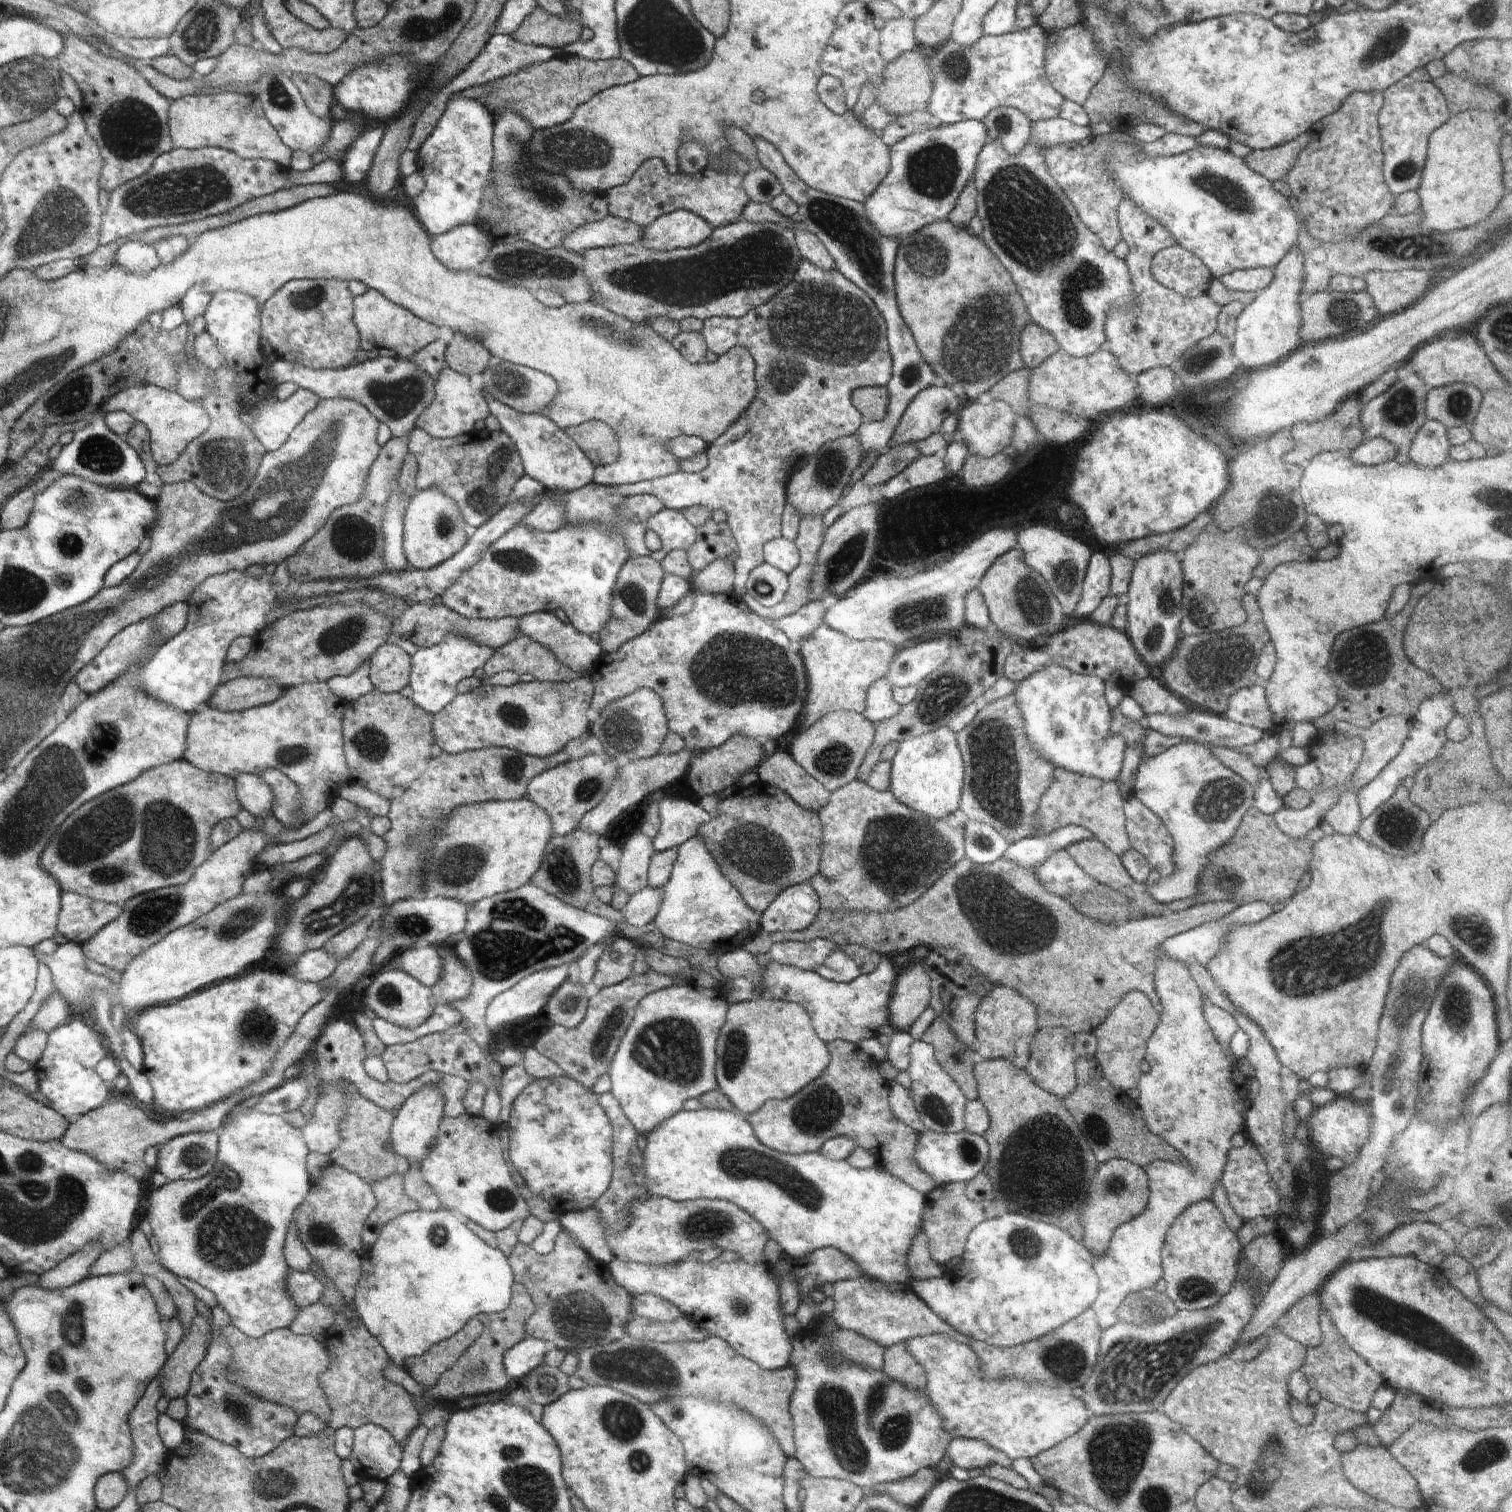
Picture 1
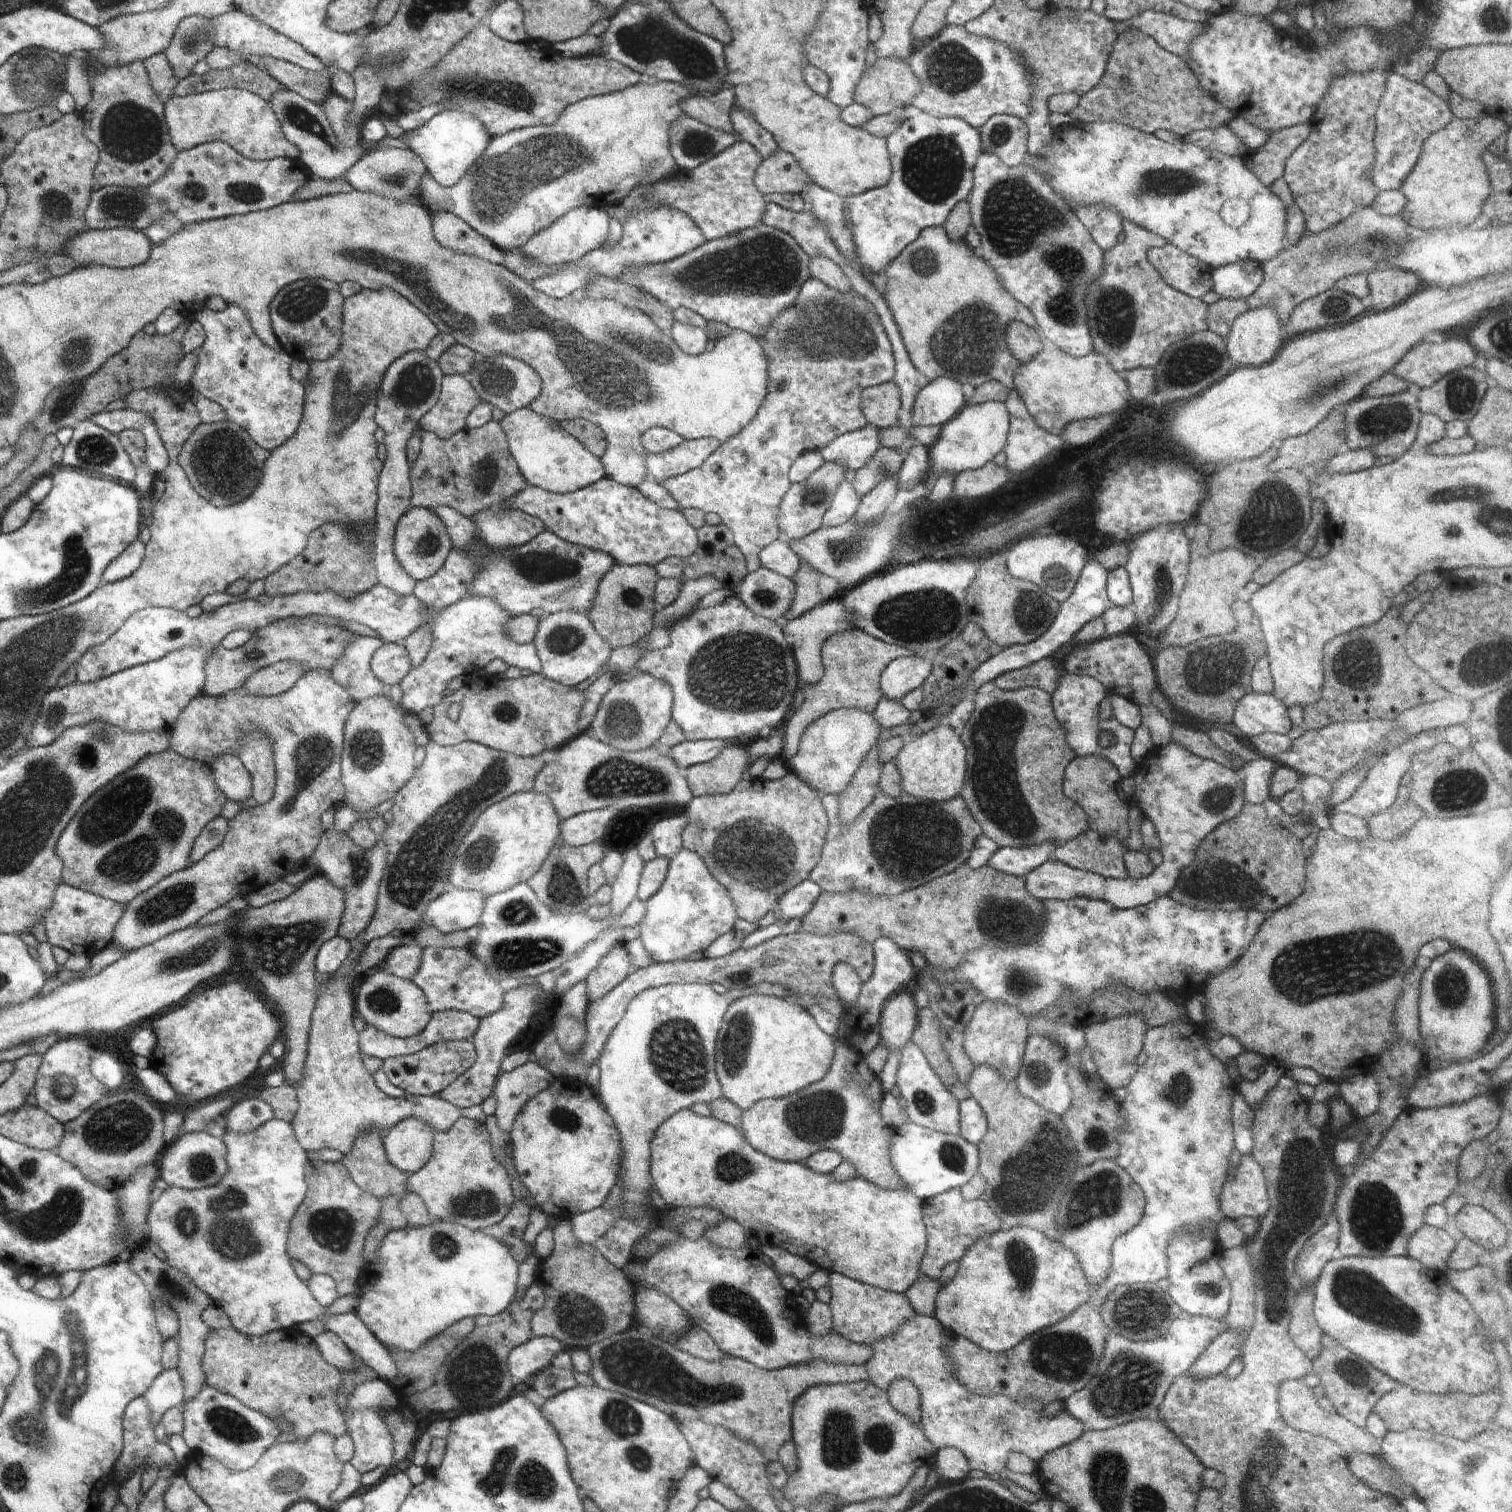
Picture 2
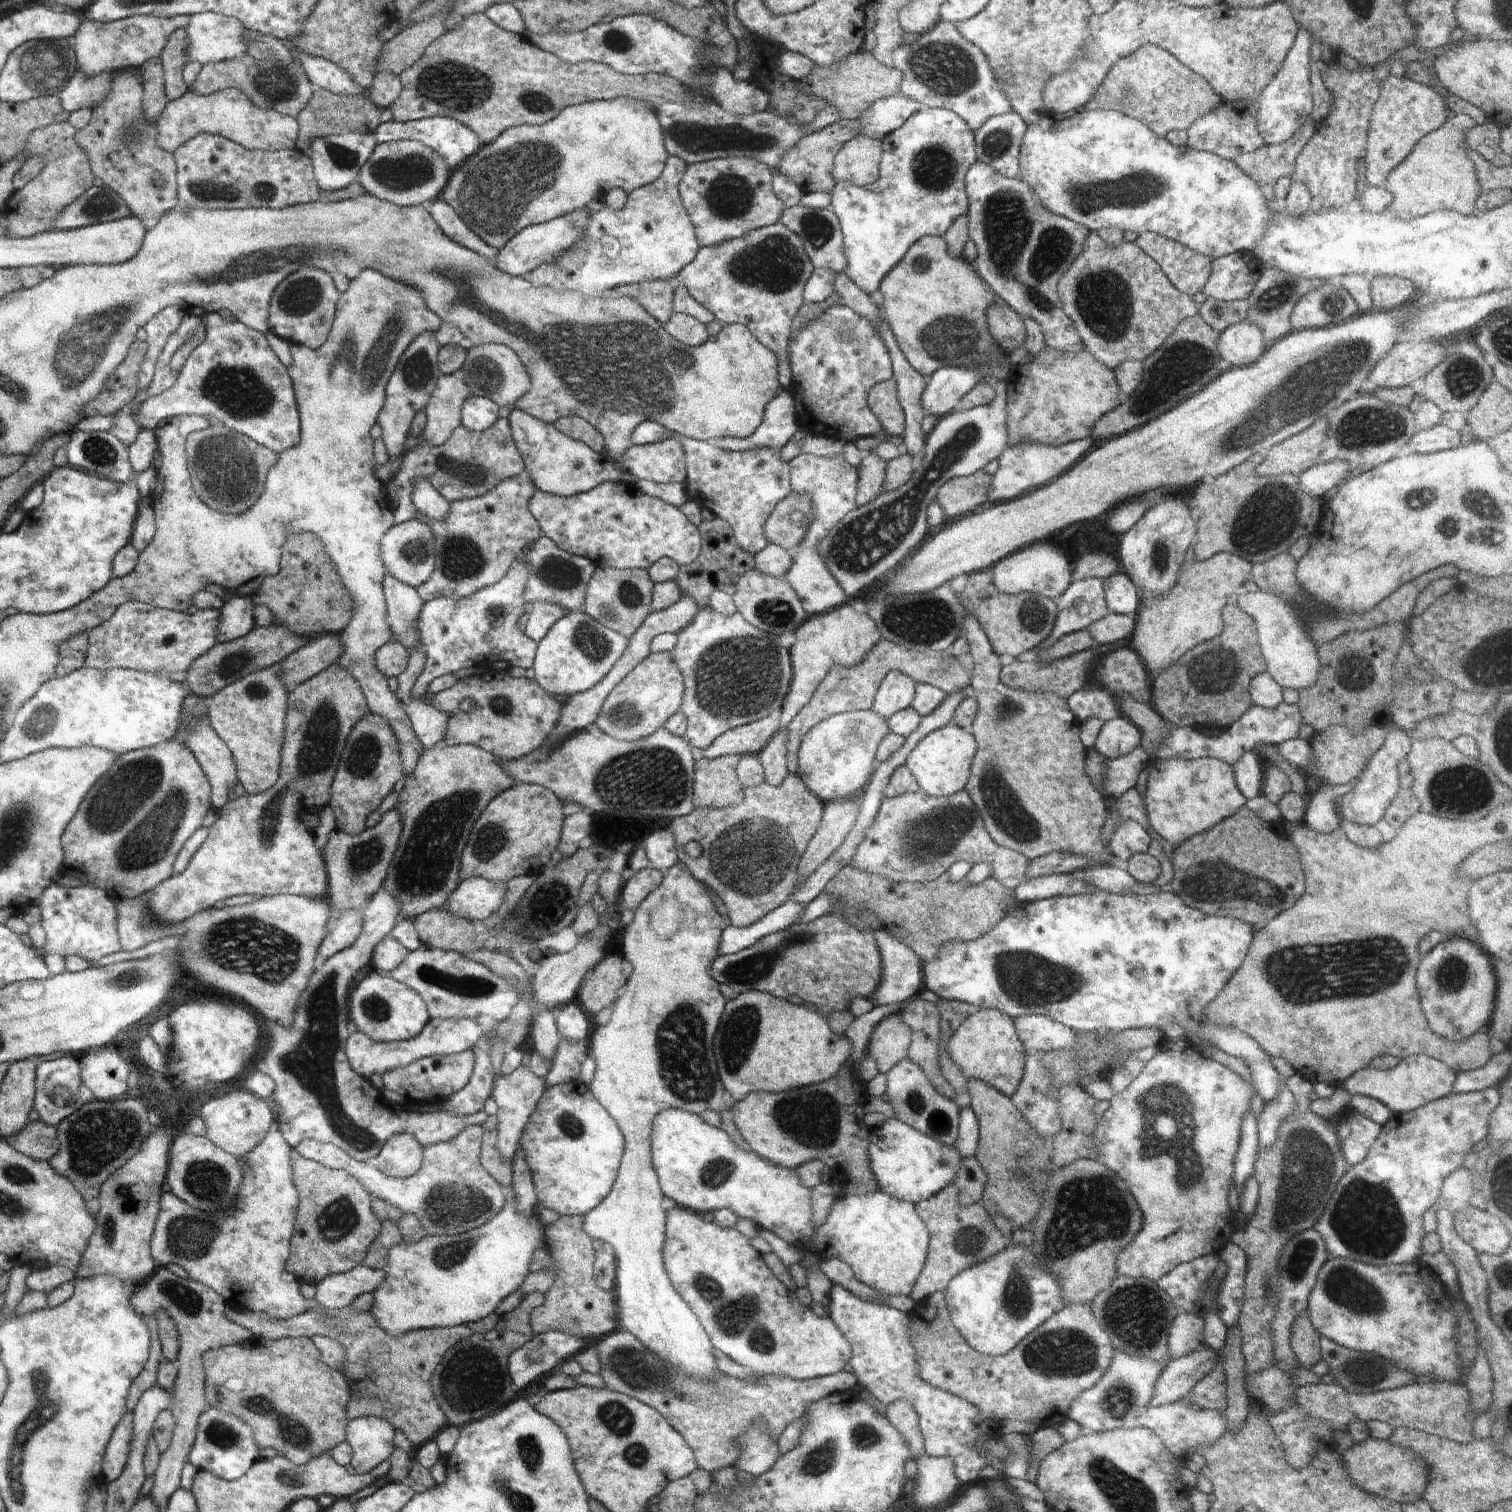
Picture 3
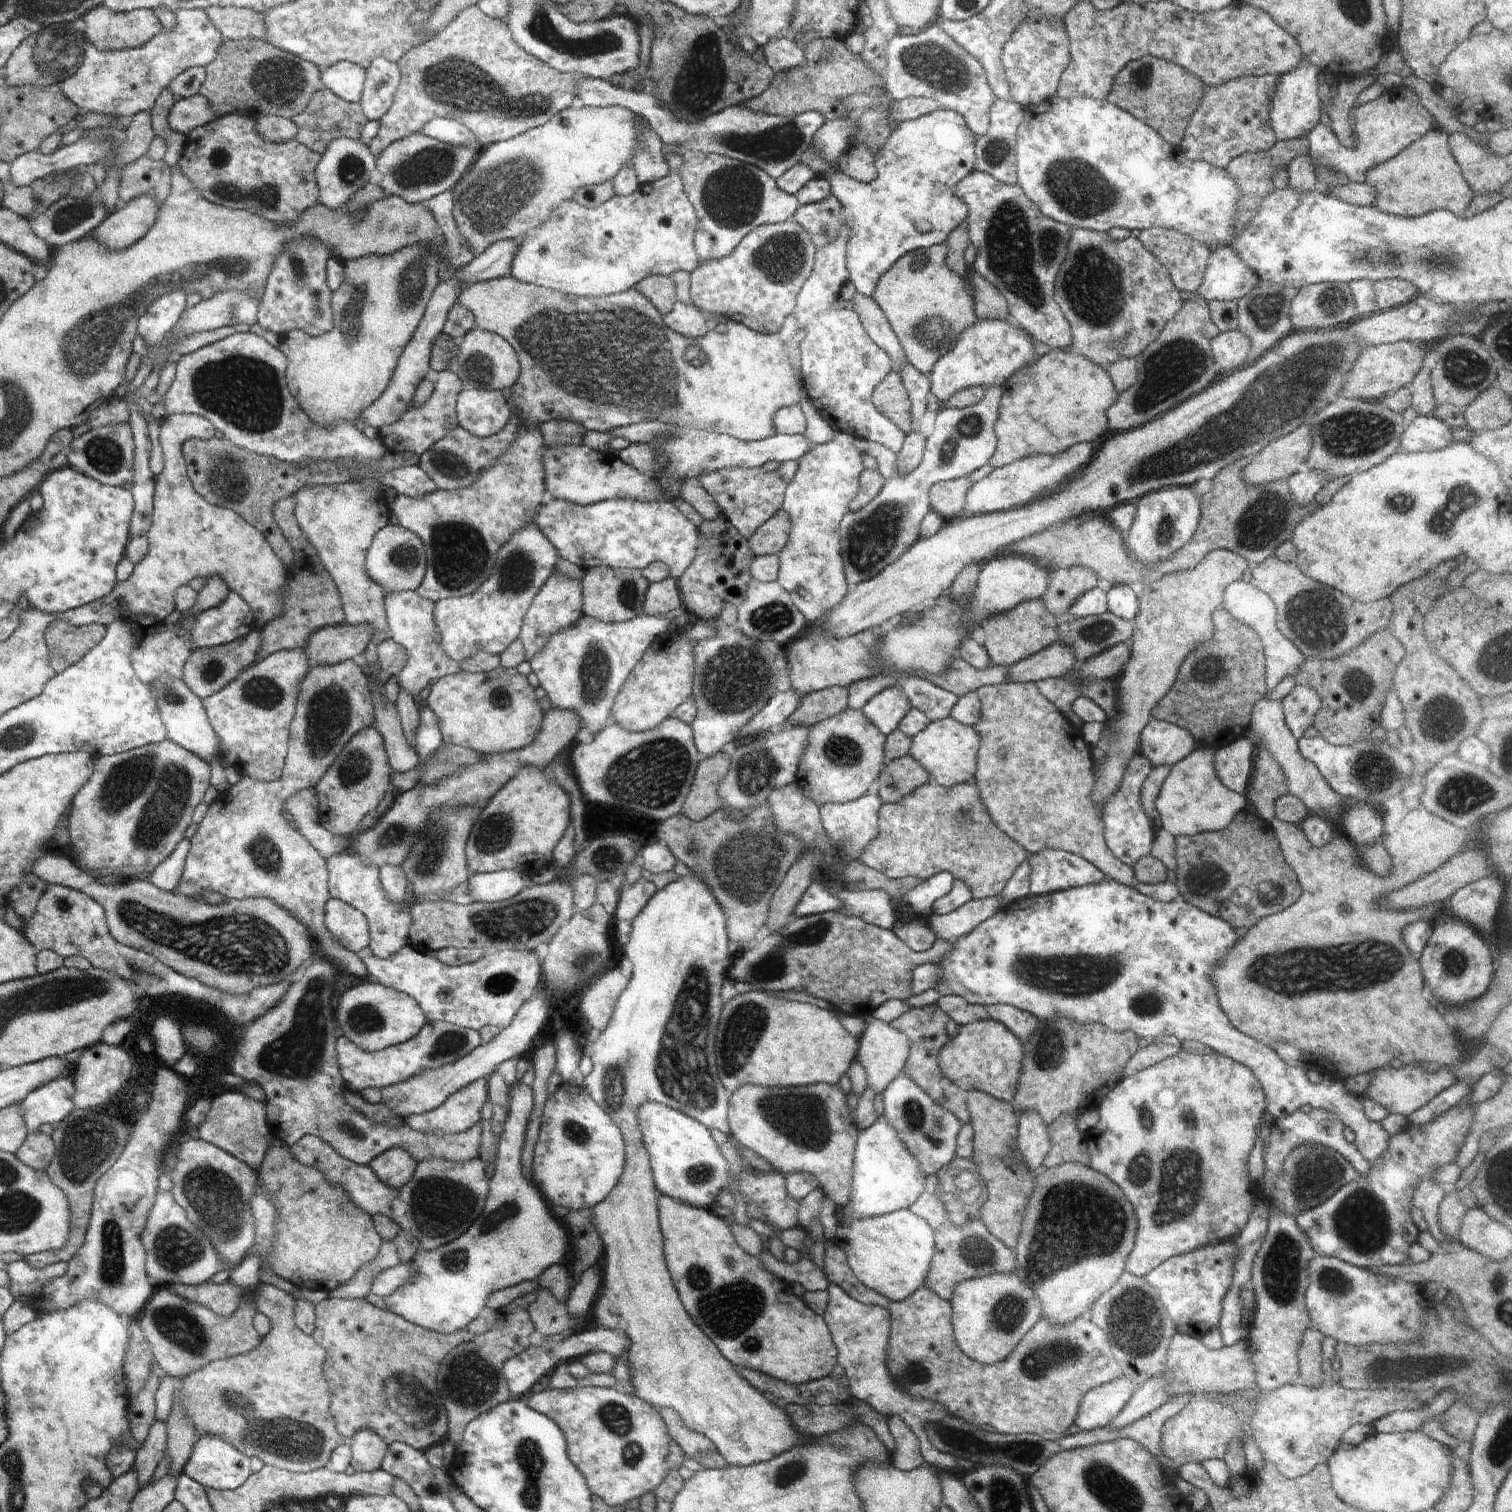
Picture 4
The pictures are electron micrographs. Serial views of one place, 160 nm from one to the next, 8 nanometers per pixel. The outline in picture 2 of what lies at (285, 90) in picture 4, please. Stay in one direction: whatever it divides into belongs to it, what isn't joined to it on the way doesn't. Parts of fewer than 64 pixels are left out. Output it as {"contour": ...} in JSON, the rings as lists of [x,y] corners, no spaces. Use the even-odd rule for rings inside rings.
{"contour":[[[250,59],[248,62],[238,63],[235,67],[210,69],[203,75],[190,74],[179,80],[176,88],[171,90],[171,96],[183,97],[231,88],[244,89],[266,102],[269,102],[276,91],[286,89],[282,83]]]}

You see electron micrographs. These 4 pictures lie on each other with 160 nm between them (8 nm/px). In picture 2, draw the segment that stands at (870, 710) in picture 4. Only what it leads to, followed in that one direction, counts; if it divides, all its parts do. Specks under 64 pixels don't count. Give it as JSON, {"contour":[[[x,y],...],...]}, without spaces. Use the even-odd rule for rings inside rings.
{"contour":[[[908,655],[893,660],[883,670],[880,679],[883,696],[900,700],[905,694],[922,688],[932,672],[931,655]]]}

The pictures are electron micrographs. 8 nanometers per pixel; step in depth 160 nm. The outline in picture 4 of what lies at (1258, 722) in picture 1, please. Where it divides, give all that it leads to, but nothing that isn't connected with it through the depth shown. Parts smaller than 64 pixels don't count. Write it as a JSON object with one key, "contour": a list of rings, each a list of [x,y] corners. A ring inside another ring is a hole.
{"contour":[[[1294,684],[1290,694],[1280,701],[1284,721],[1294,734],[1294,738],[1304,737],[1304,731],[1313,726],[1314,718],[1320,711],[1322,700],[1316,692],[1316,688],[1310,688],[1306,684]],[[1152,718],[1140,734],[1139,753],[1150,760],[1153,768],[1173,766],[1195,749],[1188,730],[1164,720]]]}

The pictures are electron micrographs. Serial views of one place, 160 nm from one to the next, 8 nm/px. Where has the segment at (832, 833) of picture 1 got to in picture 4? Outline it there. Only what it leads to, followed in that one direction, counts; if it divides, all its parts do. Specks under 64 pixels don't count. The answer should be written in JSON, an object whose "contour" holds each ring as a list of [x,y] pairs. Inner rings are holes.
{"contour":[[[928,783],[914,790],[910,796],[894,803],[883,803],[878,812],[878,836],[866,850],[862,850],[859,862],[879,871],[890,879],[915,877],[922,881],[938,872],[950,872],[955,880],[962,880],[974,900],[1000,895],[1012,874],[1029,858],[1029,853],[1008,838],[994,822],[990,822],[988,812],[978,796],[978,790],[968,784],[951,788]]]}

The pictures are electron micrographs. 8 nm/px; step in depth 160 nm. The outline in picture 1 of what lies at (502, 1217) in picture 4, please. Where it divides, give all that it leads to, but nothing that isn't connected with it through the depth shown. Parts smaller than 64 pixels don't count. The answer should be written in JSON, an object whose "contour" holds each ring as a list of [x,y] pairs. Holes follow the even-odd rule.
{"contour":[[[516,1066],[506,1069],[500,1081],[499,1094],[501,1097],[500,1120],[502,1123],[510,1122],[510,1110],[514,1108],[514,1100],[526,1090],[536,1078],[528,1076],[528,1072],[522,1066]],[[444,1208],[436,1211],[432,1210],[432,1212],[424,1212],[424,1210],[414,1211],[398,1216],[398,1218],[394,1218],[394,1220],[388,1222],[386,1226],[382,1228],[374,1246],[366,1252],[362,1266],[362,1278],[359,1280],[353,1306],[356,1308],[356,1314],[358,1314],[360,1322],[362,1322],[366,1330],[380,1342],[384,1350],[387,1351],[391,1362],[404,1369],[406,1358],[425,1355],[434,1344],[439,1344],[444,1340],[450,1339],[462,1329],[462,1326],[466,1324],[466,1322],[469,1322],[478,1314],[500,1313],[506,1310],[512,1300],[512,1288],[515,1283],[514,1275],[508,1263],[507,1252],[501,1248],[496,1249],[488,1246],[488,1244],[486,1244],[482,1238],[478,1238],[464,1222],[460,1222],[457,1214],[454,1214],[453,1211]]]}

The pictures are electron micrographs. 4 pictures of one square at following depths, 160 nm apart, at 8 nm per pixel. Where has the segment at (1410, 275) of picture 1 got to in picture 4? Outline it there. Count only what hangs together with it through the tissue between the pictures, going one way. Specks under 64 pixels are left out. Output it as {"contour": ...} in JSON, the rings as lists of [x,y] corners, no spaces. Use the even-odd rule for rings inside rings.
{"contour":[[[1401,279],[1374,281],[1373,288],[1381,312],[1407,304],[1420,294],[1414,284]]]}

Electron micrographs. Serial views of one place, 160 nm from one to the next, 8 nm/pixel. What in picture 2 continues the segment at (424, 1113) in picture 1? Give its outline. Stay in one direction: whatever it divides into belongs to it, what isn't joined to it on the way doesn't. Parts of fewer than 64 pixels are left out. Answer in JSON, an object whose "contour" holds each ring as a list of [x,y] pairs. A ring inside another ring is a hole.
{"contour":[[[405,1118],[384,1133],[387,1159],[402,1172],[415,1173],[431,1159],[434,1133],[426,1121]]]}

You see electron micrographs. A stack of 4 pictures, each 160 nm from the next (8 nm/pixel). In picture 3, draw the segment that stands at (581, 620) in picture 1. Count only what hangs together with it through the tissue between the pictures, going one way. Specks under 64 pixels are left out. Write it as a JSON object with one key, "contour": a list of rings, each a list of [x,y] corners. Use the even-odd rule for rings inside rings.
{"contour":[[[422,478],[414,481],[412,500],[418,512],[425,514],[433,521],[443,521],[451,509],[451,504],[430,482]],[[542,535],[523,552],[523,563],[528,571],[525,586],[527,605],[546,601],[567,611],[582,611],[587,595],[586,587],[598,568],[588,557],[581,557],[562,550],[551,538]]]}

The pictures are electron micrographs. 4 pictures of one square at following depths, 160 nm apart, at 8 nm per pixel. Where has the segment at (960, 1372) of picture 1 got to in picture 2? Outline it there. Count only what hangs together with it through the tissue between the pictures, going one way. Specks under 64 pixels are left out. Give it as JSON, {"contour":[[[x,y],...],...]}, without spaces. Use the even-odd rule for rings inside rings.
{"contour":[[[916,1314],[909,1321],[903,1323],[897,1331],[870,1345],[873,1354],[865,1364],[869,1381],[882,1390],[886,1391],[888,1385],[898,1377],[910,1379],[910,1382],[914,1383],[921,1396],[920,1424],[922,1430],[937,1450],[946,1447],[960,1449],[965,1454],[971,1470],[981,1470],[988,1475],[994,1472],[1000,1474],[1007,1466],[1010,1453],[1025,1454],[1038,1463],[1047,1452],[1080,1438],[1083,1432],[1090,1429],[1087,1424],[1080,1422],[1064,1410],[1059,1411],[1052,1418],[1046,1416],[1042,1411],[1046,1406],[1042,1406],[1041,1402],[1016,1402],[1001,1394],[977,1395],[968,1390],[955,1377],[953,1360],[945,1349],[946,1338],[945,1328],[936,1317]]]}

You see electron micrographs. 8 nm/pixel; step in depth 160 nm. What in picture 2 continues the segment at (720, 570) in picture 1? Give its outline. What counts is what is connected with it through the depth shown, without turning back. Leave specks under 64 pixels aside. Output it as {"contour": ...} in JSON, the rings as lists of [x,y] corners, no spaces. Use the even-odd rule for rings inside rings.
{"contour":[[[700,577],[697,579],[683,579],[681,593],[669,607],[657,607],[655,626],[665,626],[672,621],[685,617],[694,611],[697,602],[711,591],[724,586],[721,580],[714,577]]]}

